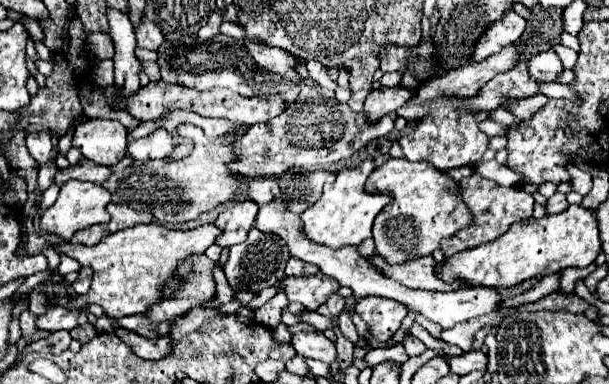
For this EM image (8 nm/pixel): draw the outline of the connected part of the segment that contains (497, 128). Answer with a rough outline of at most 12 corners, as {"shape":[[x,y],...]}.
{"shape":[[485,120],[481,124],[487,136],[507,136],[509,126]]}

